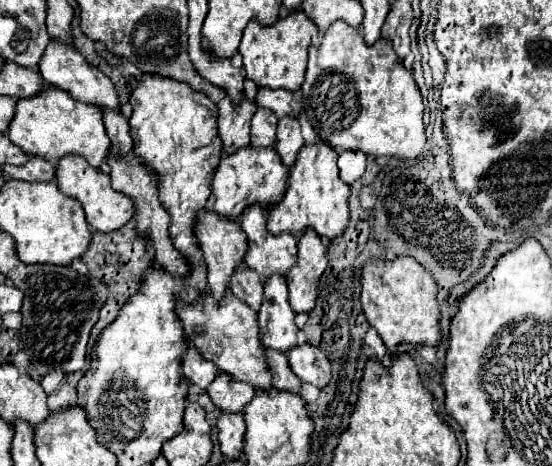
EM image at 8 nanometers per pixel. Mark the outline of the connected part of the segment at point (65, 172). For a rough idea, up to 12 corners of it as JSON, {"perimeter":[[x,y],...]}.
{"perimeter":[[63,156],[55,184],[75,196],[93,232],[131,220],[133,200],[109,174]]}

